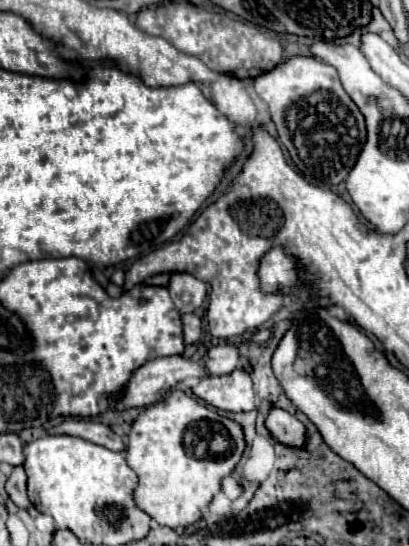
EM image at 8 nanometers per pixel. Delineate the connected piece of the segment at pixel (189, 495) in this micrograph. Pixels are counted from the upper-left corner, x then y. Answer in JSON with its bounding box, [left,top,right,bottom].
[125,390,245,528]

